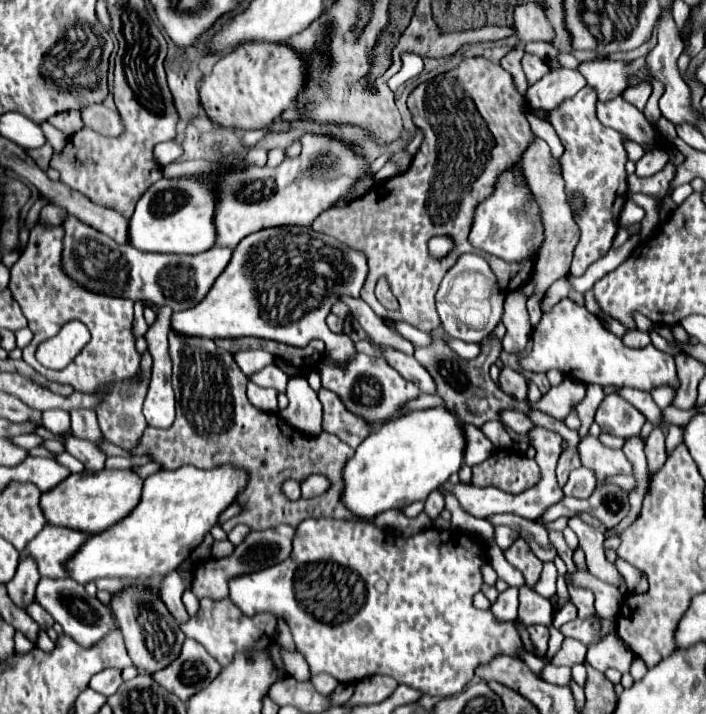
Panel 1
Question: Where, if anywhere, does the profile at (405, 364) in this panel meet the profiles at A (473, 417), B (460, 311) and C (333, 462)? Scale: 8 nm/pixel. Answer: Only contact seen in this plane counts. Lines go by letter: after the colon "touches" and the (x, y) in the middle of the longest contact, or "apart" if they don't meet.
A: touches (428, 372)
B: apart
C: apart

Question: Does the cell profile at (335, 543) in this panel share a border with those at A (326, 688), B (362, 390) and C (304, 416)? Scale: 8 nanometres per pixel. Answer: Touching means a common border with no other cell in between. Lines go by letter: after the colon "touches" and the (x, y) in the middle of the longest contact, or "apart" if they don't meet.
A: touches (326, 673)
B: apart
C: apart

